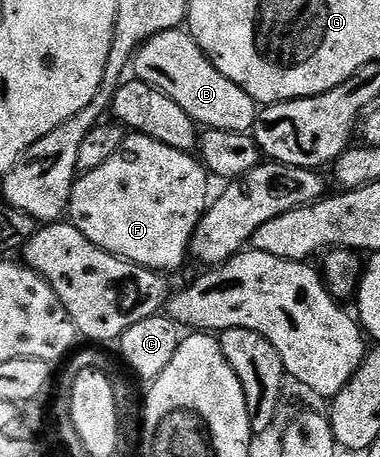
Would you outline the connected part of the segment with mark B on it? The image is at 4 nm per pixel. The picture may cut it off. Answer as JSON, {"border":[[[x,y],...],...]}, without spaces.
{"border":[[[175,30],[153,36],[135,54],[132,72],[137,79],[168,94],[168,98],[172,98],[172,102],[176,102],[176,106],[180,106],[180,110],[184,110],[184,114],[188,114],[203,129],[249,133],[254,127],[259,105],[244,90],[240,90],[236,82],[224,78],[224,74],[212,66],[189,31]]]}

